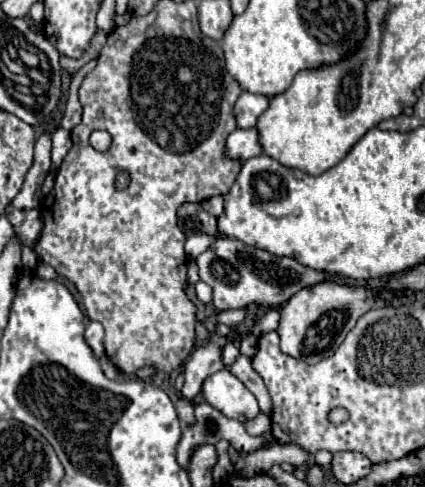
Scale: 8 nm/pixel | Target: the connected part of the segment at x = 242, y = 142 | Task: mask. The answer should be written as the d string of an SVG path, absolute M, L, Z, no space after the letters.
M256 127L236 129L226 141L226 155L232 157L232 159L240 159L240 161L262 155L262 147L260 147L260 141L258 141Z

